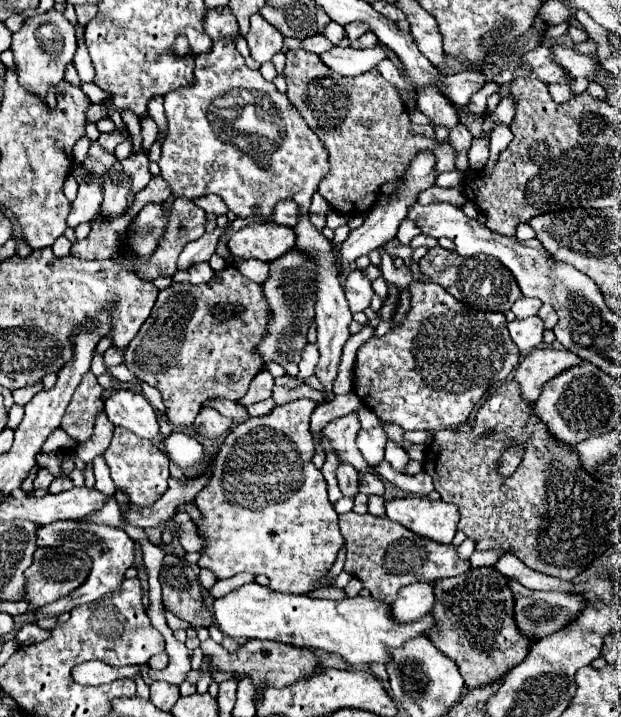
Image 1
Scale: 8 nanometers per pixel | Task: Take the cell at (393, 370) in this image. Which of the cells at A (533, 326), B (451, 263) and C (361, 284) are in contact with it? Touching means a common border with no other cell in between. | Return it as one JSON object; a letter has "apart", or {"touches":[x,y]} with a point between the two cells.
{"A":{"touches":[511,338]},"B":{"touches":[459,300]},"C":"apart"}

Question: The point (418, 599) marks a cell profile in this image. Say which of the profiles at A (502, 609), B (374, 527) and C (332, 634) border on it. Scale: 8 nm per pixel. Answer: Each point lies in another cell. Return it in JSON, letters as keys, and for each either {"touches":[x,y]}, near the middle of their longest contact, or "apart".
{"A":{"touches":[434,597]},"B":{"touches":[408,585]},"C":{"touches":[404,623]}}

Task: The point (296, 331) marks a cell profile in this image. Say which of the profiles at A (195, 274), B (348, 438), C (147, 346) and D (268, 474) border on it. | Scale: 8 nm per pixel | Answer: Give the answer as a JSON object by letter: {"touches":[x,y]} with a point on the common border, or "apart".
{"A":"apart","B":"apart","C":{"touches":[267,324]},"D":"apart"}

